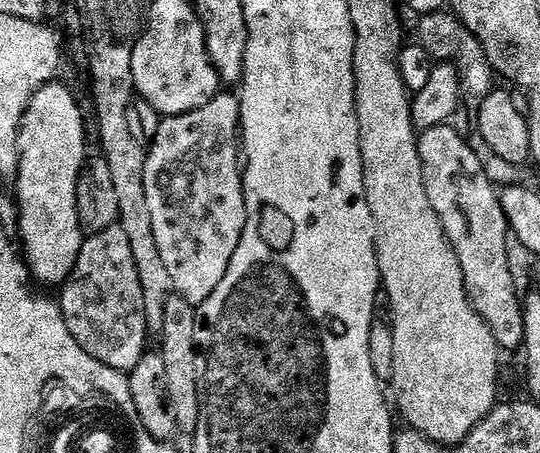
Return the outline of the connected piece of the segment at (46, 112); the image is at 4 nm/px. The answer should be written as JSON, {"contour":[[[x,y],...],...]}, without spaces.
{"contour":[[[55,80],[49,82],[47,86],[41,86],[36,92],[34,99],[30,101],[30,107],[26,109],[26,115],[22,121],[22,131],[18,137],[18,180],[16,183],[16,201],[18,204],[18,233],[20,242],[26,245],[24,249],[24,261],[32,275],[35,283],[43,282],[46,286],[61,287],[63,283],[69,279],[74,273],[74,266],[78,263],[78,257],[82,251],[82,243],[84,235],[82,225],[80,224],[80,216],[78,215],[78,188],[82,181],[82,171],[87,165],[86,158],[86,122],[82,119],[82,110],[78,107],[78,102],[74,99],[74,94],[66,86],[61,86],[61,81]]]}

